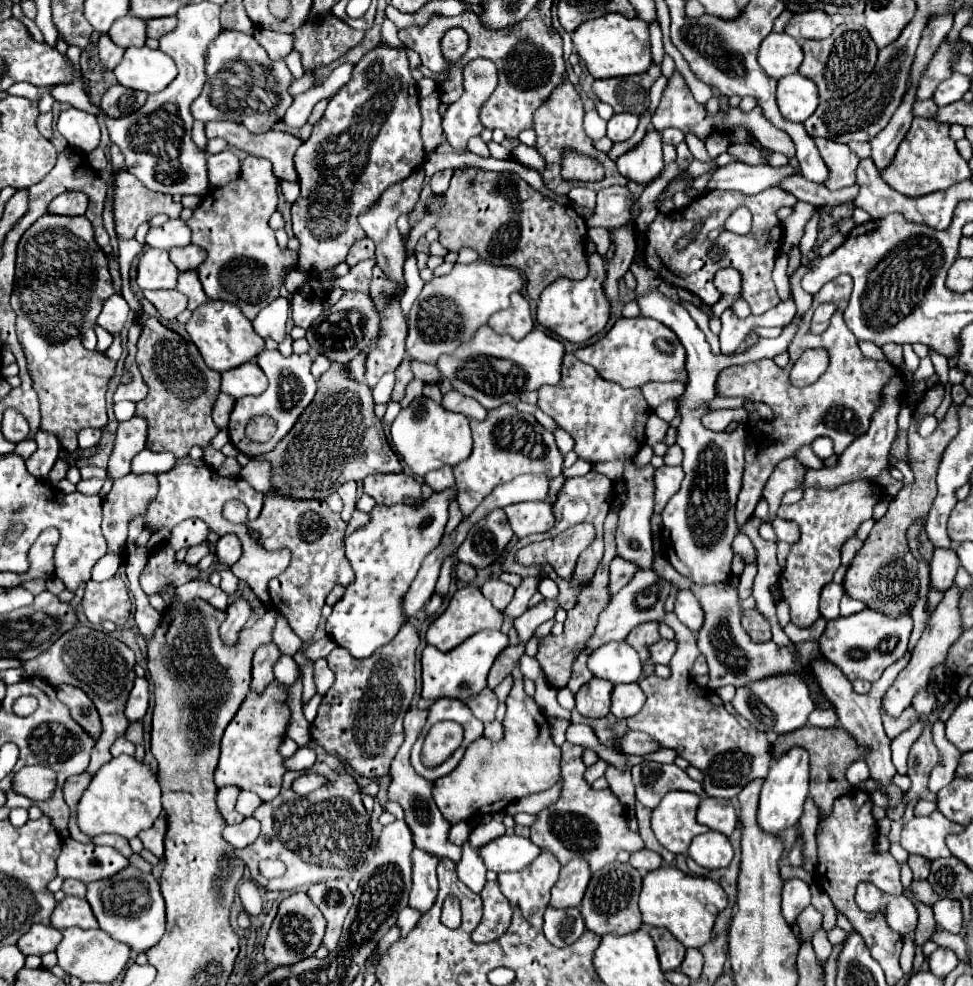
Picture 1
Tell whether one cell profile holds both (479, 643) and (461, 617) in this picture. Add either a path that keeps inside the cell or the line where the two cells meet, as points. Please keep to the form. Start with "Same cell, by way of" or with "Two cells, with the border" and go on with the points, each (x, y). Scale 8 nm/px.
Two cells, with the border (428, 644), (447, 652), (457, 647), (457, 645), (462, 645), (469, 637), (472, 637), (479, 631), (485, 629), (502, 630)

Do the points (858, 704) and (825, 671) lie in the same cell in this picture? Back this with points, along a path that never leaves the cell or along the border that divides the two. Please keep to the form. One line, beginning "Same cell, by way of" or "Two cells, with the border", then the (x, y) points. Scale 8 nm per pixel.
Same cell, by way of (845, 690)

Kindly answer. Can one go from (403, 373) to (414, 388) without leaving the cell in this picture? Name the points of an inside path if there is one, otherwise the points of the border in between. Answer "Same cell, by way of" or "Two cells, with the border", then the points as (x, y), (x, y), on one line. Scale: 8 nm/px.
Two cells, with the border (400, 402), (403, 400), (403, 397), (405, 396), (407, 385), (409, 385), (409, 383), (414, 378)

